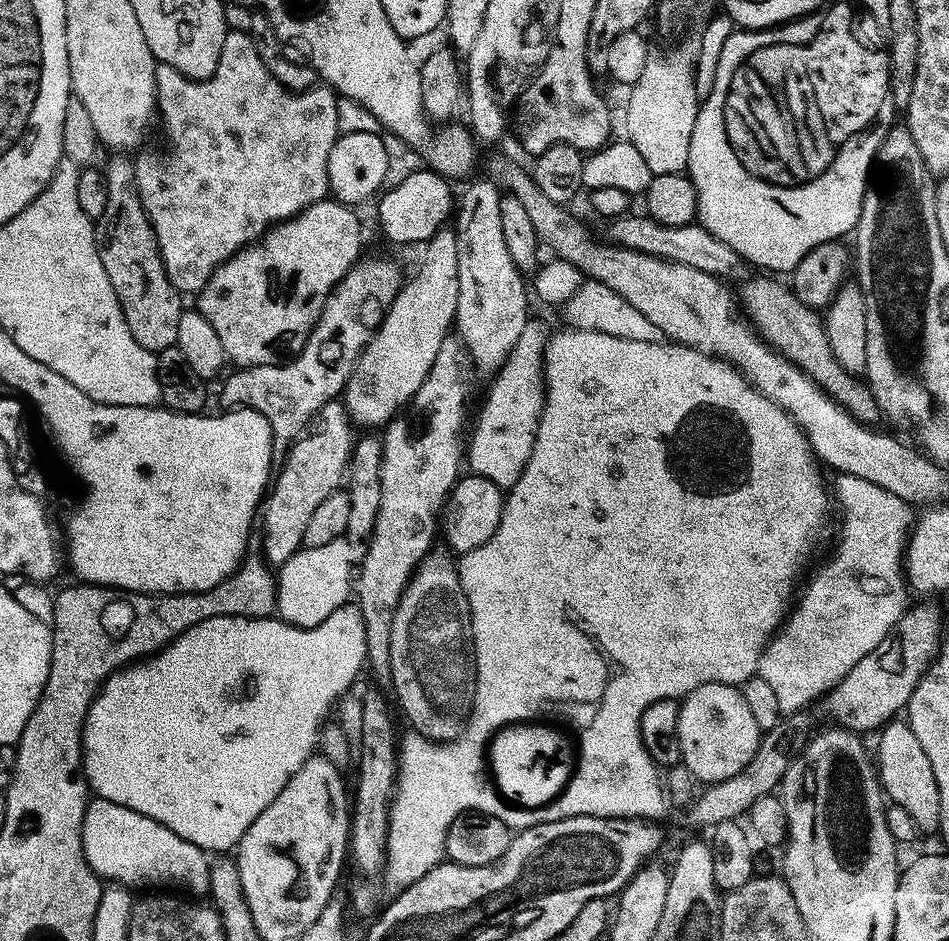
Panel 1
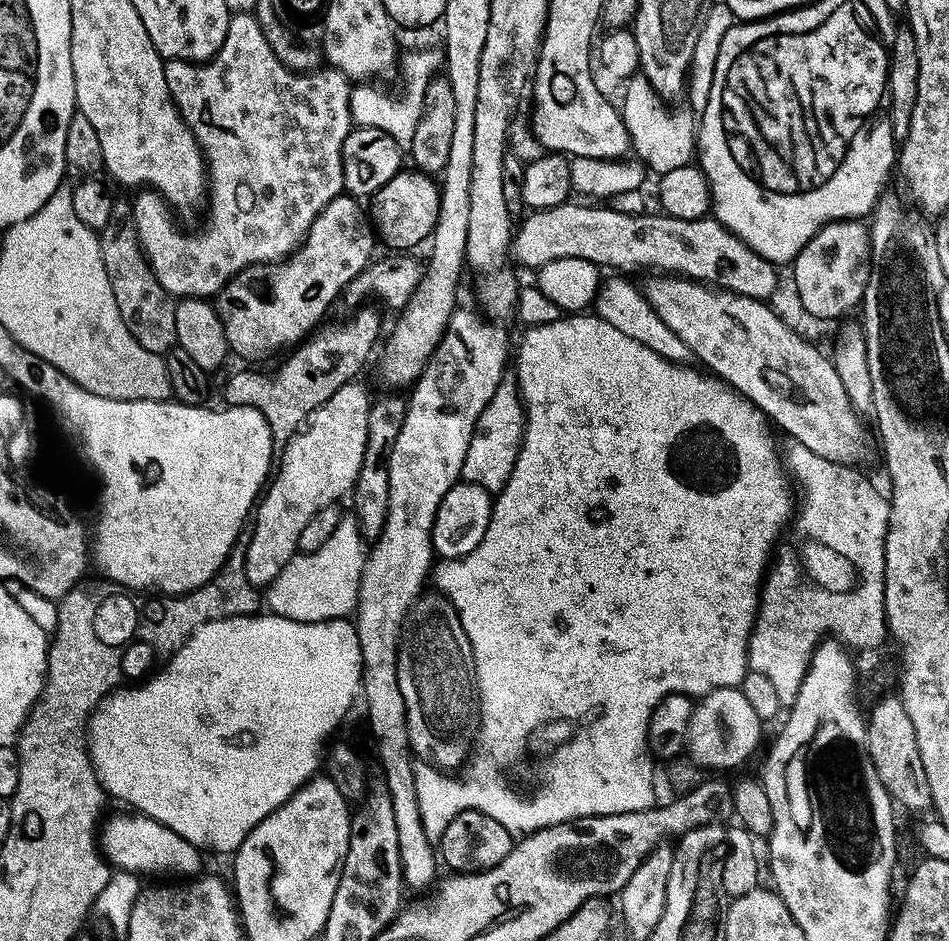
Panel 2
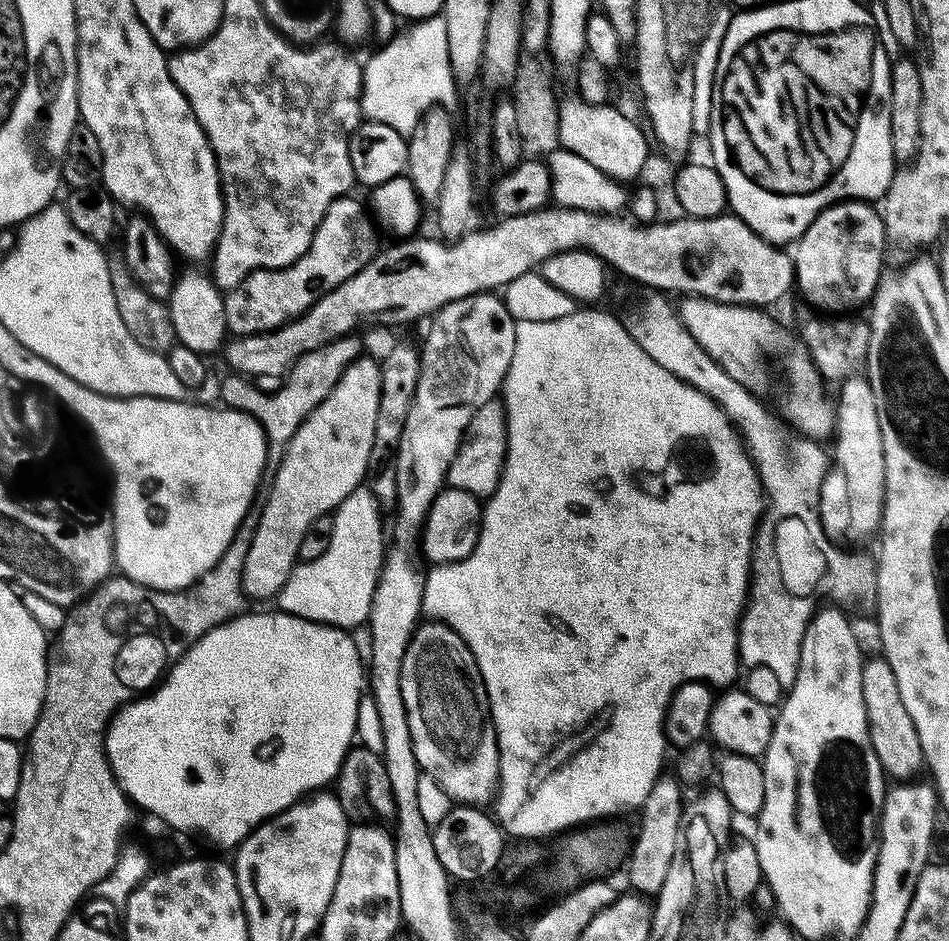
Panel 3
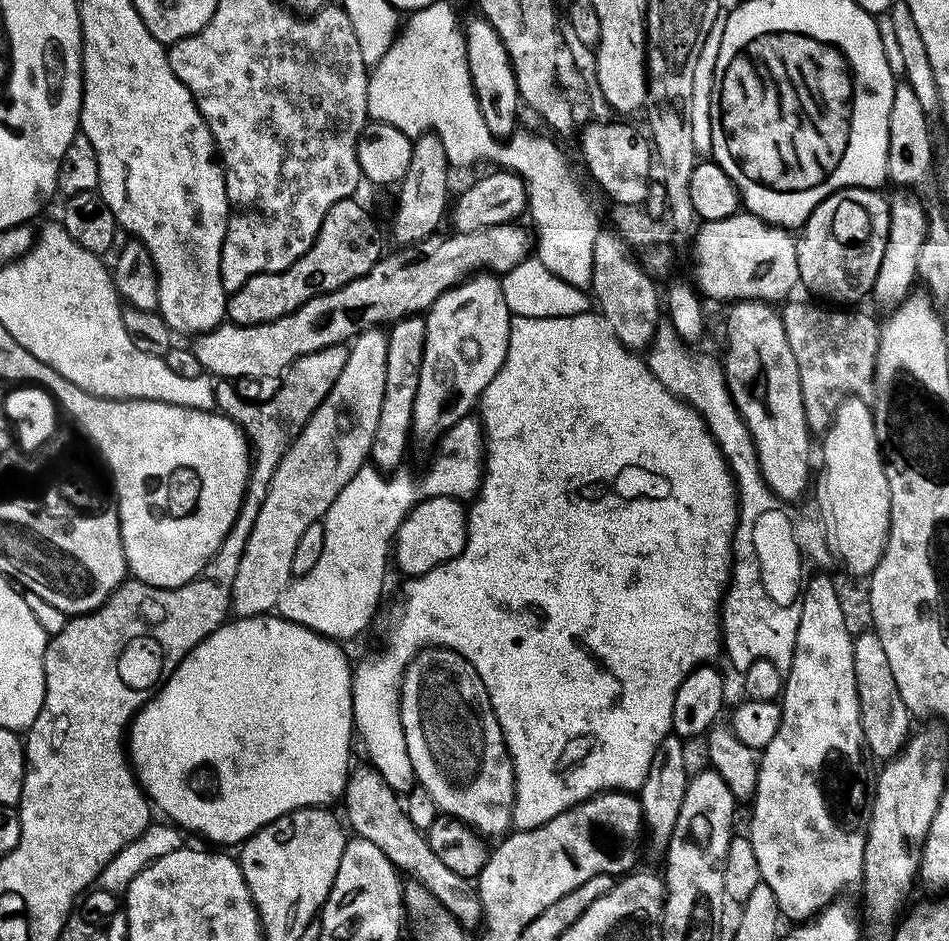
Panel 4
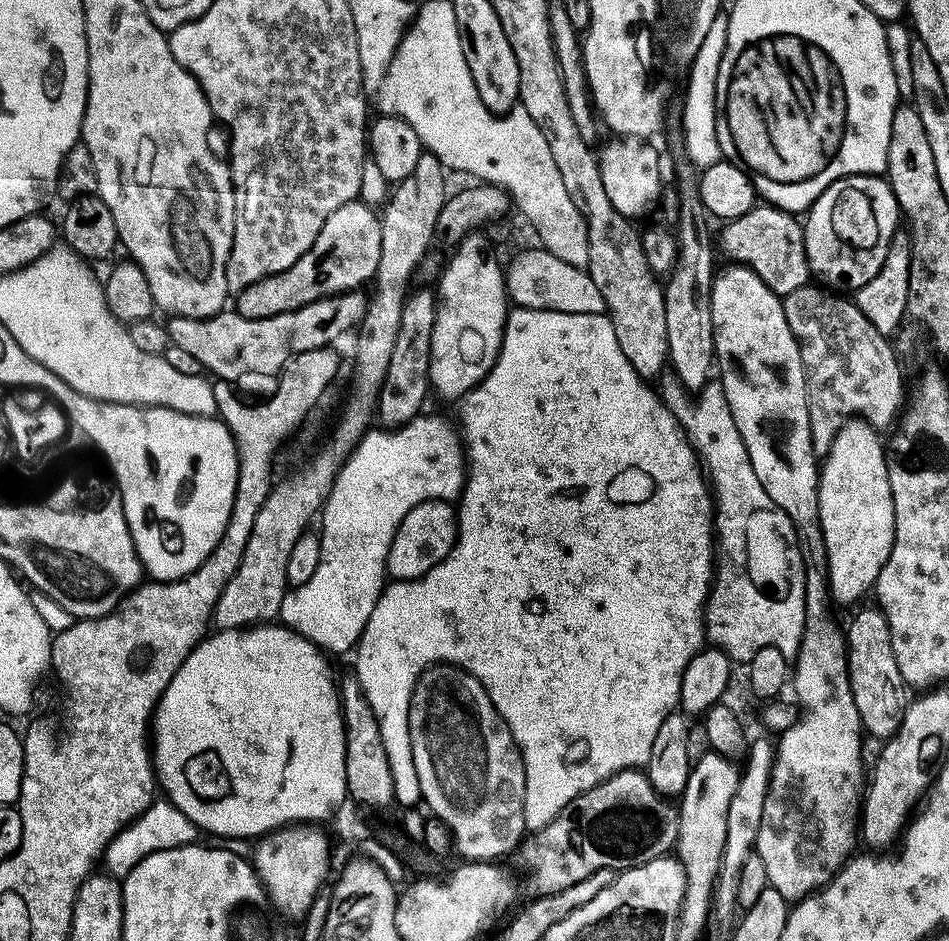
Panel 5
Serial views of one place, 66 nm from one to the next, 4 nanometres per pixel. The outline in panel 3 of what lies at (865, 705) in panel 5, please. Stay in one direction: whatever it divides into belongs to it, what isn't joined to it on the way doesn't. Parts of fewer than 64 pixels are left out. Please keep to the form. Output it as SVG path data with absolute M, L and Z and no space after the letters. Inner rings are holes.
M865 659L862 670L862 698L866 702L870 742L874 746L874 754L878 754L878 762L893 781L911 781L915 777L912 775L919 768L925 767L924 755L918 742L918 730L914 730L914 722L910 722L906 706L902 706L902 694L898 694L898 678L894 678L894 670L890 670L888 660Z

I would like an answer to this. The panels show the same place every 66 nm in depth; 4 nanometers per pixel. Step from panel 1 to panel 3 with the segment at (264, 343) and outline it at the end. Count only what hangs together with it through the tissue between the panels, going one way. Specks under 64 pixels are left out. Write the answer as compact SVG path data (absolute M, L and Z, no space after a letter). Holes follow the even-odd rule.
M351 195L342 196L326 209L306 254L302 254L290 266L259 268L258 271L249 274L236 288L229 290L224 296L224 309L228 330L233 337L273 332L274 329L281 328L288 321L298 319L311 304L318 302L330 290L334 290L334 286L346 282L346 278L358 274L358 270L362 270L362 266L366 266L372 261L372 257L378 251L378 243L376 244L378 228L369 209L363 203L360 205L358 201L352 199Z

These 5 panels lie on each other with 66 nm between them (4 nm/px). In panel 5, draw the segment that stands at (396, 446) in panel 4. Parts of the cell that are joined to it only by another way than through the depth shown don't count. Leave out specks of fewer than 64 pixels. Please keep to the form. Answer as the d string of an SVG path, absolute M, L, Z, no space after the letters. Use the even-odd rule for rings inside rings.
M420 288L411 293L404 302L402 318L398 322L398 339L390 354L390 366L386 370L384 387L378 397L378 420L385 429L391 430L408 424L415 416L421 415L424 399L430 396L428 375L430 374L430 346L434 338L437 293Z

